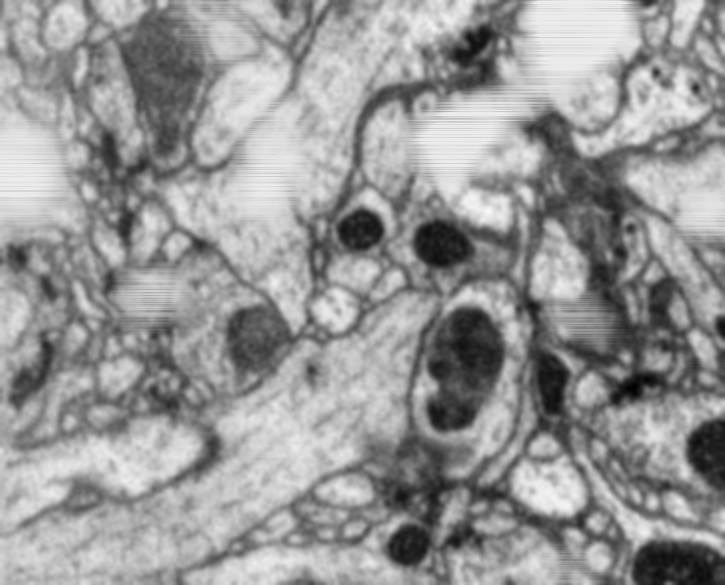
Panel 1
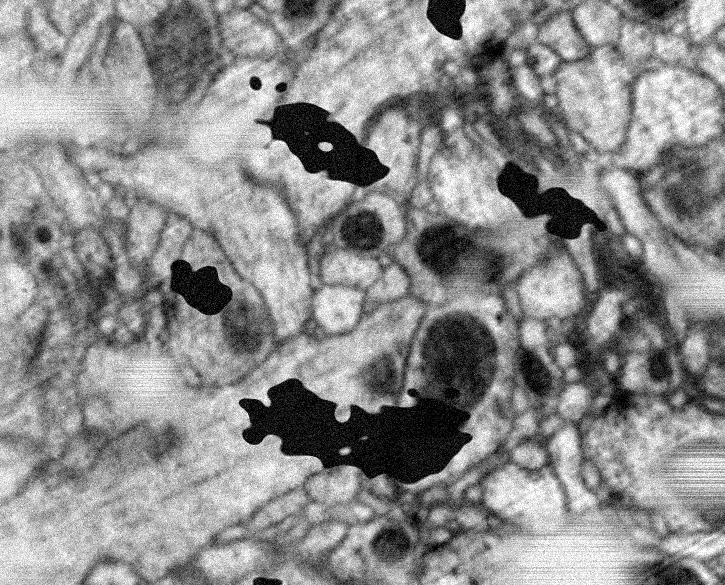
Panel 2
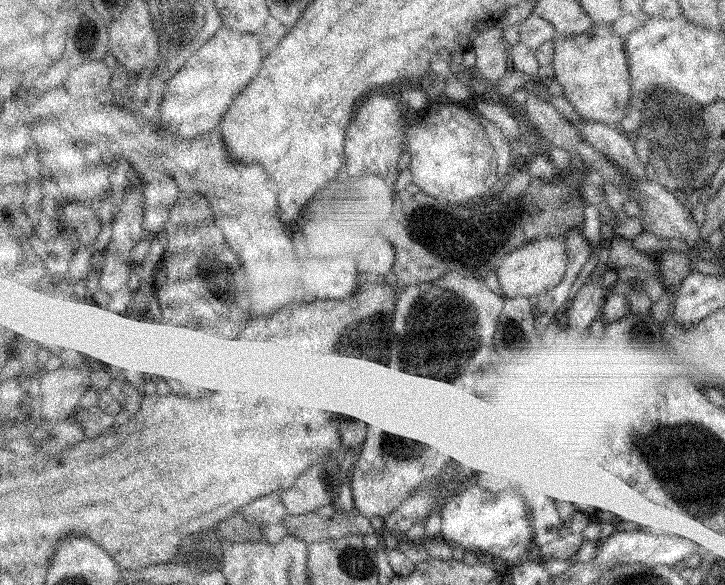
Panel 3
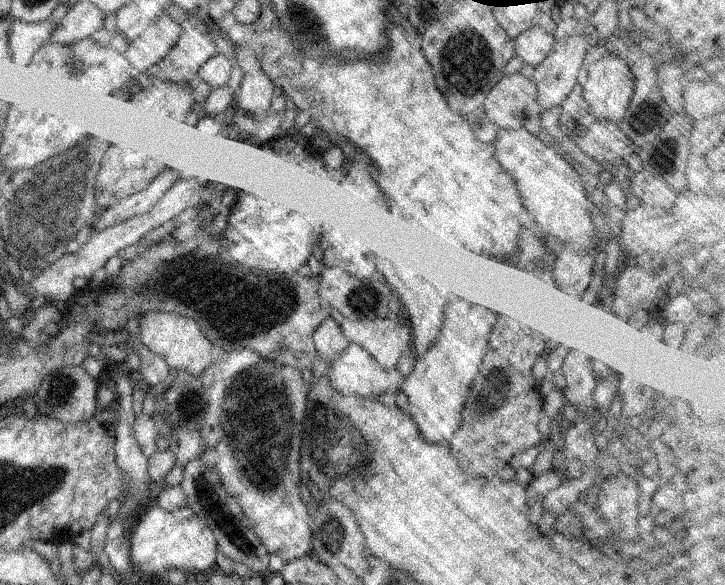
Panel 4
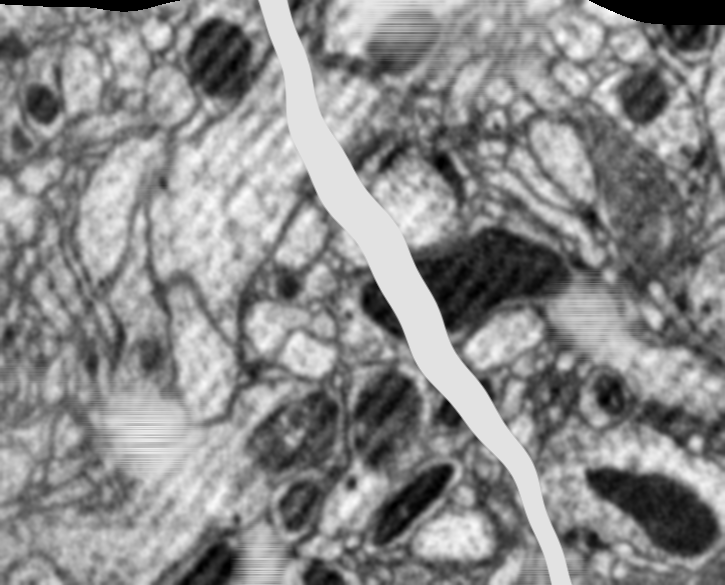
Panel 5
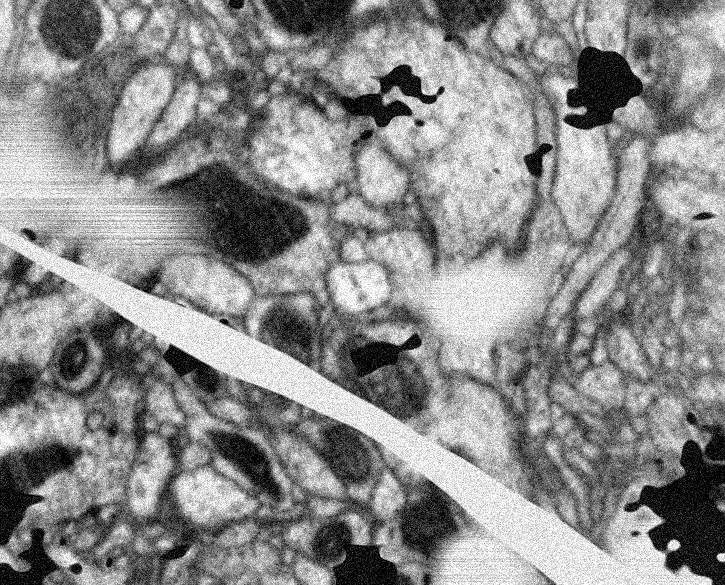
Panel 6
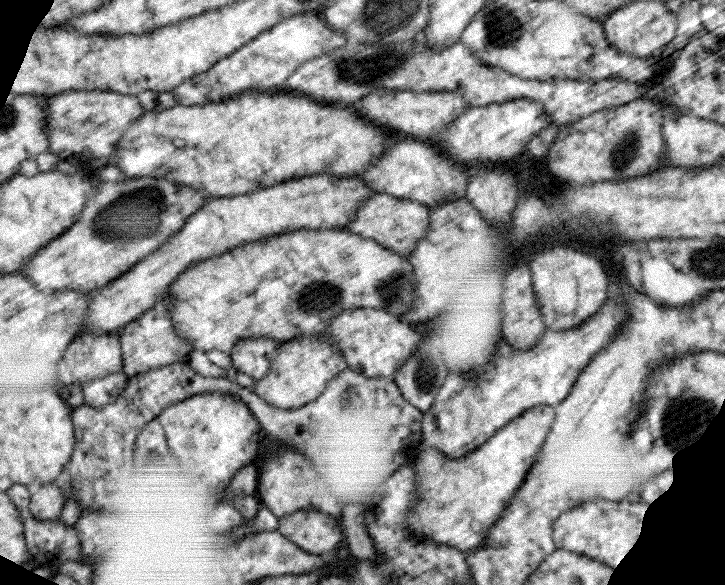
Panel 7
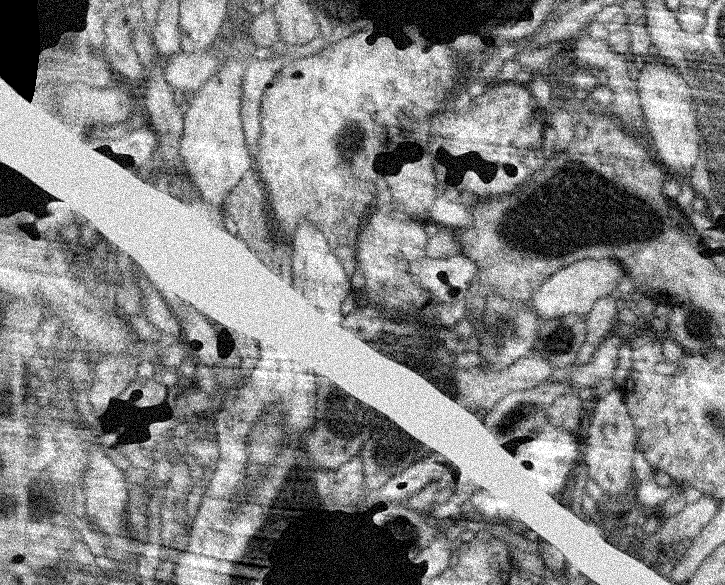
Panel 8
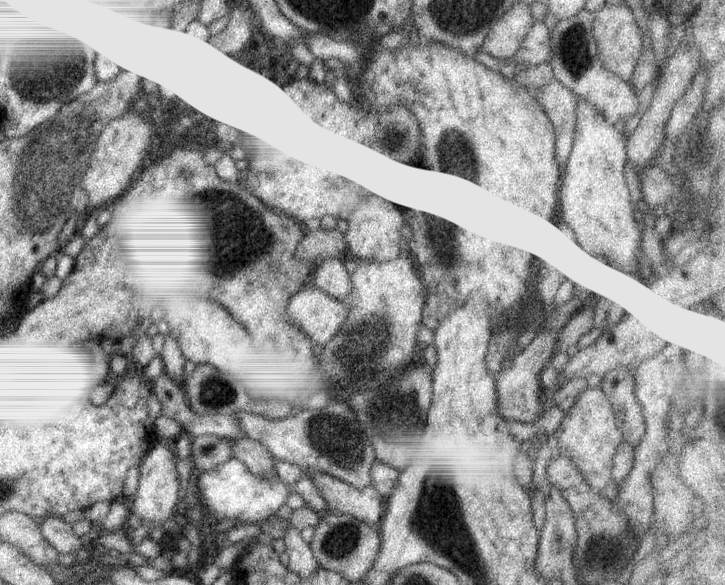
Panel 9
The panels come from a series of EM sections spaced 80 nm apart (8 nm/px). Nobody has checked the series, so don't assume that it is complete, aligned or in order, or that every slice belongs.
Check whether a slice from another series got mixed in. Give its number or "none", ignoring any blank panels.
7

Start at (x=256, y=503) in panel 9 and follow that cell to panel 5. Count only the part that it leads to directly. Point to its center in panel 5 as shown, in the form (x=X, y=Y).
(x=459, y=535)

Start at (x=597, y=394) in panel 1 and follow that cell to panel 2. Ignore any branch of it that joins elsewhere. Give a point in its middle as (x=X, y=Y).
(x=575, y=403)

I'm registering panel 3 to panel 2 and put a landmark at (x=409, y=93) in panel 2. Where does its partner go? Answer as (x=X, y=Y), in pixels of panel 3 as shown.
(x=398, y=72)

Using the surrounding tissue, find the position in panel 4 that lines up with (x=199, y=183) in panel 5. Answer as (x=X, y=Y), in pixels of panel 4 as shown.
(x=477, y=177)

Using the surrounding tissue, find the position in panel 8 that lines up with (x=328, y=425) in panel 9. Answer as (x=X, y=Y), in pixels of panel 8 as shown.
(x=440, y=378)

